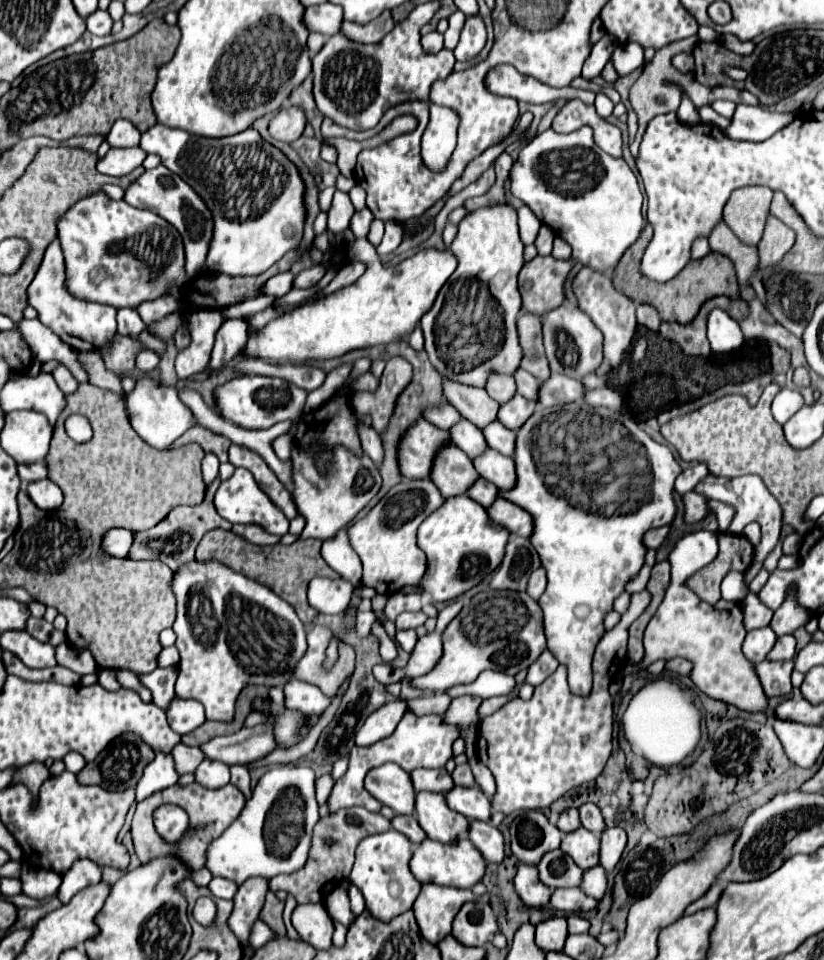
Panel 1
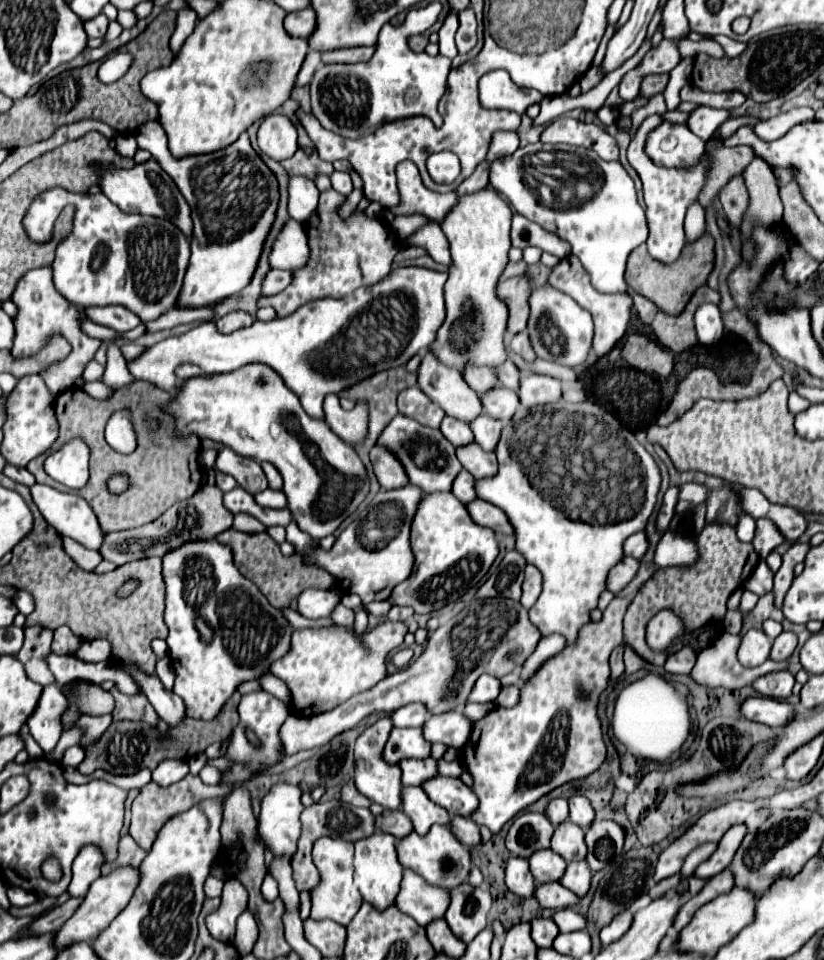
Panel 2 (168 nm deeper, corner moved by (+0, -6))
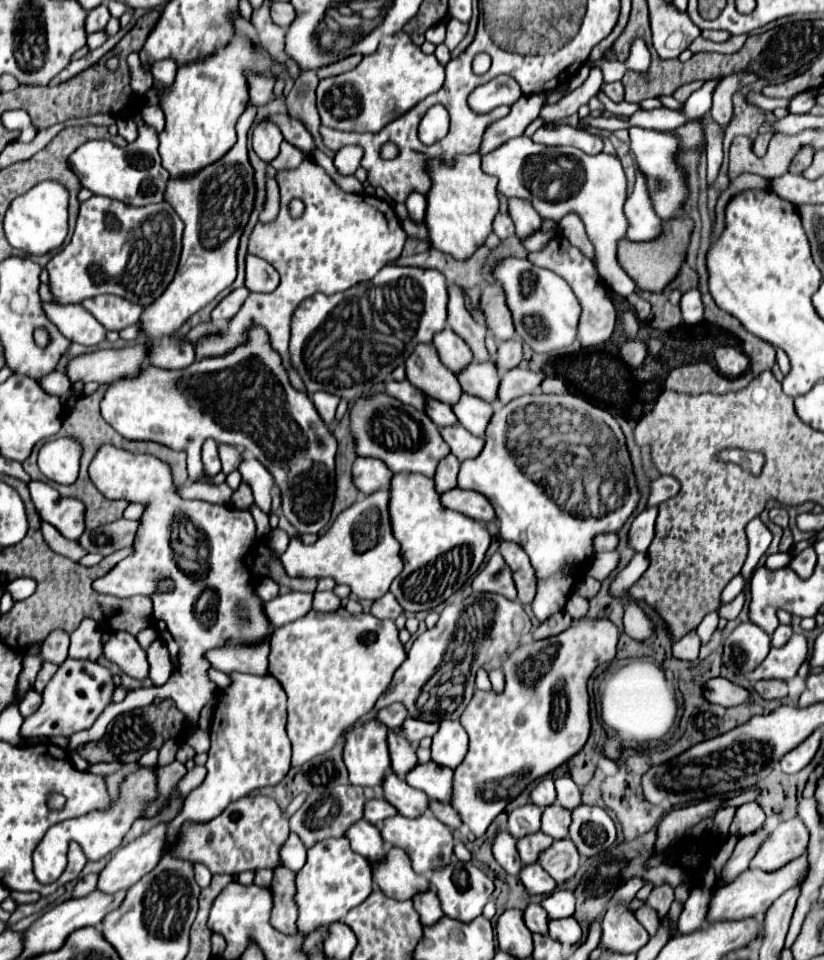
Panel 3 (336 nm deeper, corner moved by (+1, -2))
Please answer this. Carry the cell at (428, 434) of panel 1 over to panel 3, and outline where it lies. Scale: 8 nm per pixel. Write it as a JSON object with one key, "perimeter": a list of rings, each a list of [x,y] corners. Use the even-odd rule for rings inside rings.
{"perimeter":[[[359,457],[353,463],[353,481],[365,495],[389,487],[389,479],[393,479],[393,473],[385,467],[385,463],[381,463],[381,459]]]}

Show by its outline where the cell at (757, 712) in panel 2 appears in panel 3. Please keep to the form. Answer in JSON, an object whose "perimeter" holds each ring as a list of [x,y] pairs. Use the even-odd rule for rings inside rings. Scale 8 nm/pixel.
{"perimeter":[[[711,679],[705,685],[705,699],[709,703],[721,705],[721,707],[737,707],[741,703],[749,701],[749,691],[741,685],[731,683],[729,679]]]}

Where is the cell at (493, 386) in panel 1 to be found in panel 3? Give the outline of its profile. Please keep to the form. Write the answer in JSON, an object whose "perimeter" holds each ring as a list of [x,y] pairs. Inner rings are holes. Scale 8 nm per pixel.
{"perimeter":[[[445,327],[441,333],[433,337],[433,345],[441,357],[441,363],[453,373],[463,371],[473,361],[469,345],[461,337],[457,337],[449,327]]]}

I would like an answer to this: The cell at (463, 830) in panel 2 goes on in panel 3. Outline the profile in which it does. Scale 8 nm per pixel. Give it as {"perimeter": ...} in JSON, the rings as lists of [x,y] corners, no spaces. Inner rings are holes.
{"perimeter":[[[431,801],[429,803],[429,809],[431,809],[431,813],[441,821],[441,823],[445,823],[447,827],[451,827],[451,829],[459,829],[463,823],[461,823],[461,817],[457,815],[457,811],[449,805],[449,803],[439,803],[439,801]]]}

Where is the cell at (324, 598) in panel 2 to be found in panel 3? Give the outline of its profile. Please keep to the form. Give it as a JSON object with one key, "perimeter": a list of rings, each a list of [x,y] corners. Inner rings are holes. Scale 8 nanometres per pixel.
{"perimeter":[[[289,591],[287,595],[279,595],[277,599],[263,603],[263,607],[271,625],[283,627],[295,619],[301,619],[313,609],[313,593]]]}

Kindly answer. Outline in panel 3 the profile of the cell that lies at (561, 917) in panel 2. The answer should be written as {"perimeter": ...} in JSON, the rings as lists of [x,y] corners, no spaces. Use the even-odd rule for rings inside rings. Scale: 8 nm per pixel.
{"perimeter":[[[555,891],[541,905],[547,911],[549,919],[573,917],[573,911],[575,911],[575,895],[569,893],[569,891]]]}

